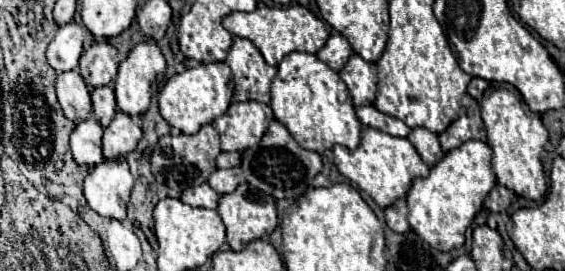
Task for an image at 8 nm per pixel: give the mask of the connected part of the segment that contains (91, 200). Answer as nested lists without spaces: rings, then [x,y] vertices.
[[[123,159],[103,161],[101,167],[93,167],[85,177],[83,195],[97,215],[123,221],[133,185],[135,179]]]

